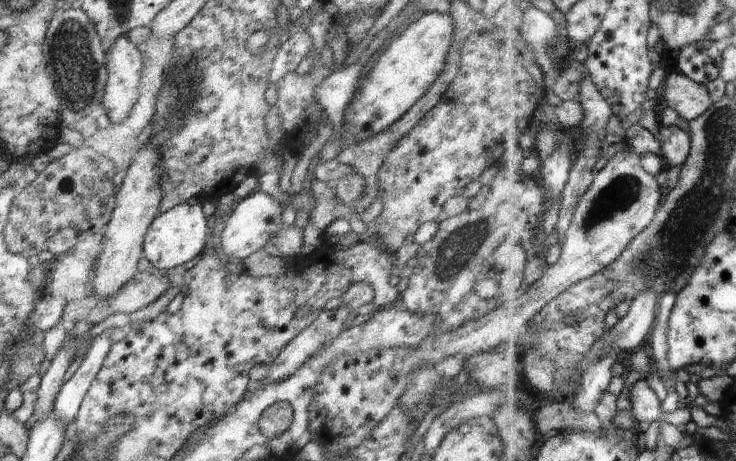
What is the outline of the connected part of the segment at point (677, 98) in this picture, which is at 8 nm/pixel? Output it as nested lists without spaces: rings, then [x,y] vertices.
[[[675,68],[668,75],[665,87],[663,98],[690,122],[706,114],[713,105],[706,85],[695,82]]]

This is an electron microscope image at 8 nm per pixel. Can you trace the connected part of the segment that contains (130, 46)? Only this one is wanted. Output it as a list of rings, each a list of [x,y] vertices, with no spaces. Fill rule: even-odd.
[[[120,36],[107,50],[108,76],[101,101],[112,124],[120,124],[138,98],[144,67],[142,54],[127,36]]]

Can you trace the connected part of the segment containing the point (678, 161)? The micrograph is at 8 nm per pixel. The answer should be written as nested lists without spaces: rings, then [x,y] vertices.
[[[664,124],[658,139],[661,142],[662,151],[669,167],[678,165],[683,167],[688,157],[691,156],[691,150],[693,149],[691,133],[679,124],[672,126]]]

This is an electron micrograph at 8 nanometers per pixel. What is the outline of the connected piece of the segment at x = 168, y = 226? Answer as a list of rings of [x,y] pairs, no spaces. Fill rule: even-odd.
[[[183,203],[171,210],[161,213],[148,226],[142,244],[143,257],[150,261],[151,266],[162,271],[168,271],[177,266],[184,266],[186,262],[196,258],[208,242],[208,219],[204,216],[201,204],[192,206]]]

